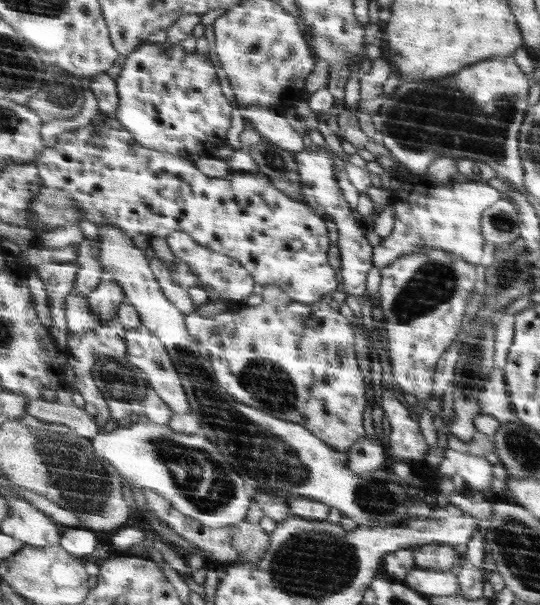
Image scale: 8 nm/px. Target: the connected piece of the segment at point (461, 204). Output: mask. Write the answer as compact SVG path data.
M395 172L395 176L400 186L391 194L389 205L394 211L394 228L390 236L373 248L373 266L382 270L401 256L421 252L424 248L441 248L480 267L486 243L480 226L482 212L504 196L487 182L451 182L444 185L434 184L427 177L412 172Z

